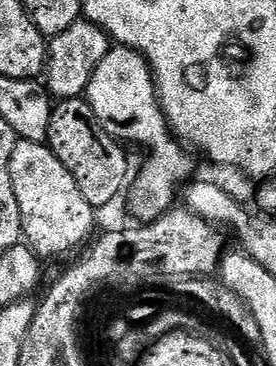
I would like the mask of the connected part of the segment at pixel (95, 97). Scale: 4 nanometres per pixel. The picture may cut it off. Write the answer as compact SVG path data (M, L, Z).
M113 45L90 80L86 100L110 137L124 144L137 142L148 149L148 159L137 174L135 171L126 190L126 199L128 210L137 218L137 223L158 221L175 203L172 201L178 198L185 183L193 177L193 155L181 145L169 127L168 117L156 97L156 82L148 69L148 61L129 46Z

